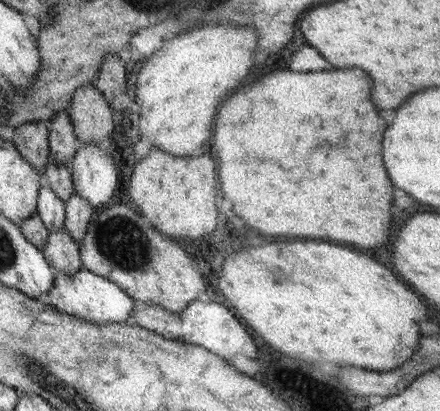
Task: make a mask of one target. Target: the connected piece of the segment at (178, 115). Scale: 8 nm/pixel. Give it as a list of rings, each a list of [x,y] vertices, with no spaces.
[[[204,24],[202,28],[194,28],[186,34],[166,40],[162,50],[144,59],[144,65],[138,72],[134,106],[139,111],[140,123],[134,127],[138,136],[134,142],[147,138],[156,149],[162,149],[174,156],[192,156],[212,136],[212,120],[216,116],[216,108],[236,88],[240,88],[244,76],[248,76],[256,38],[258,36],[254,34],[254,28],[232,24]]]

